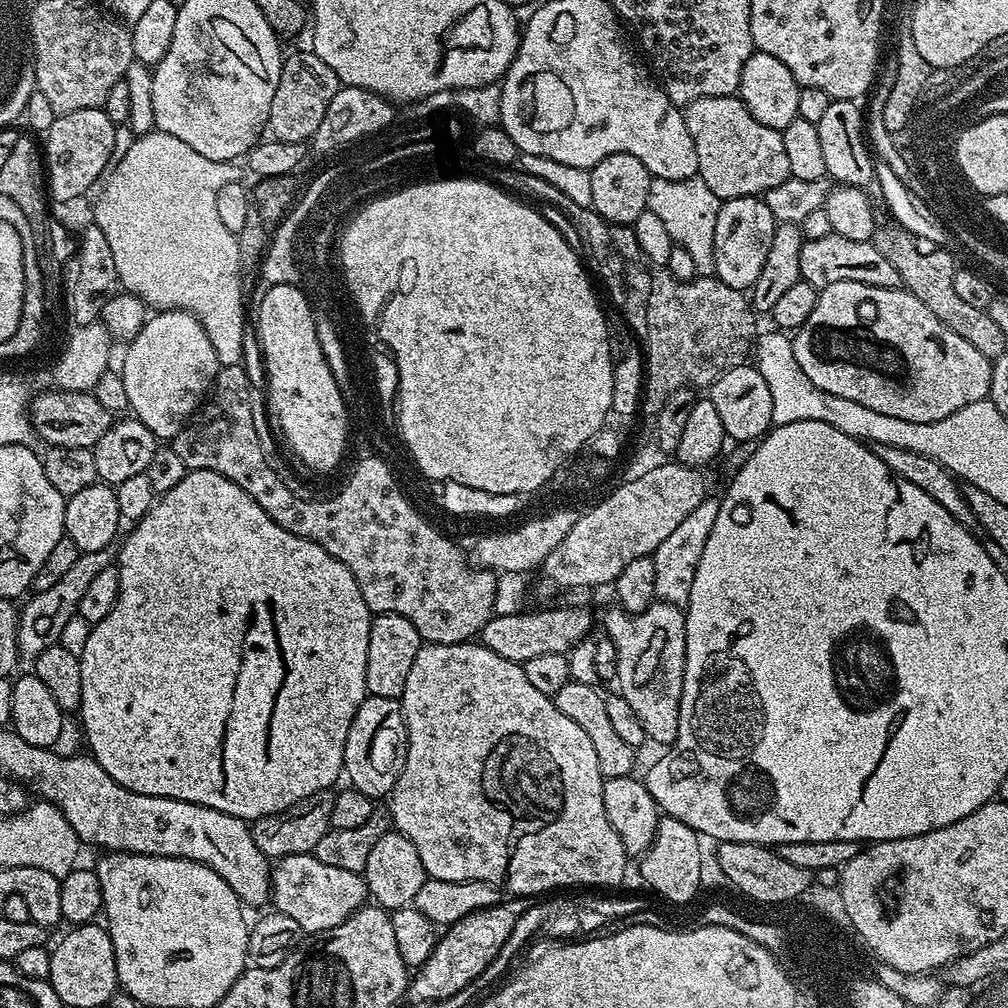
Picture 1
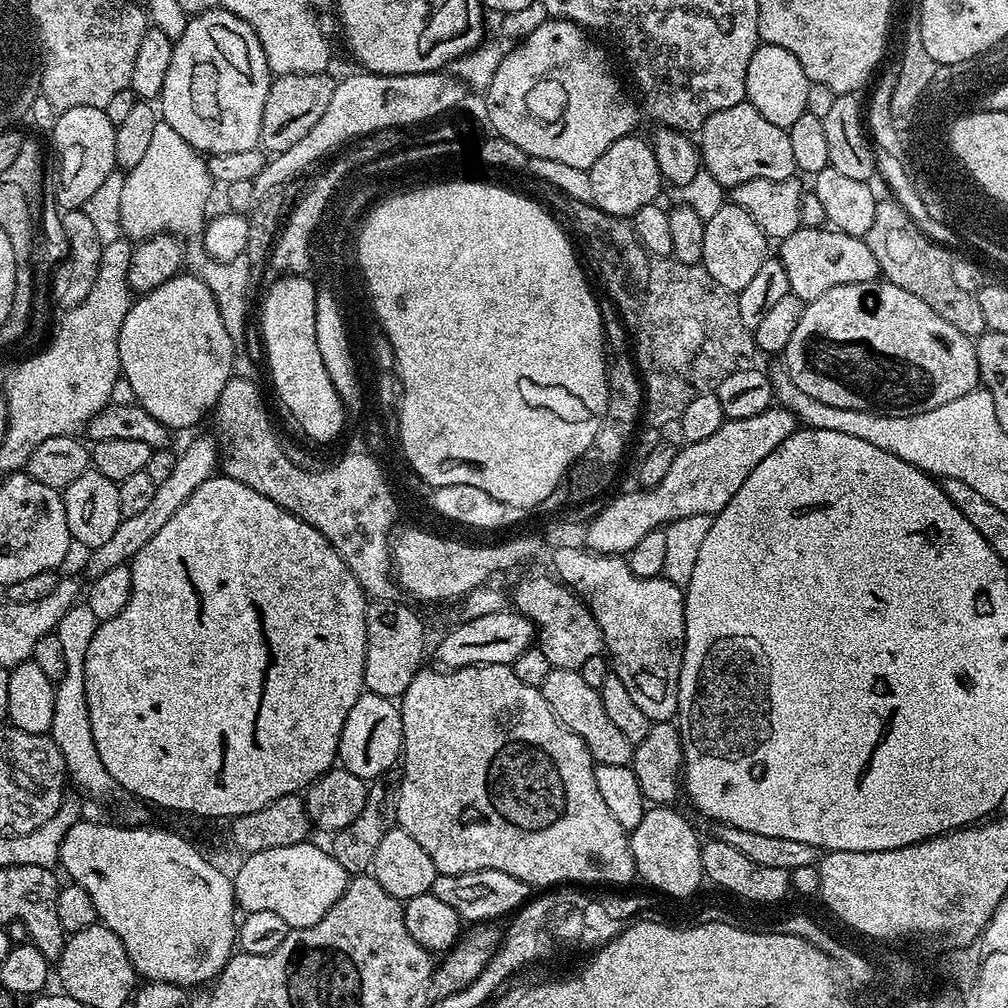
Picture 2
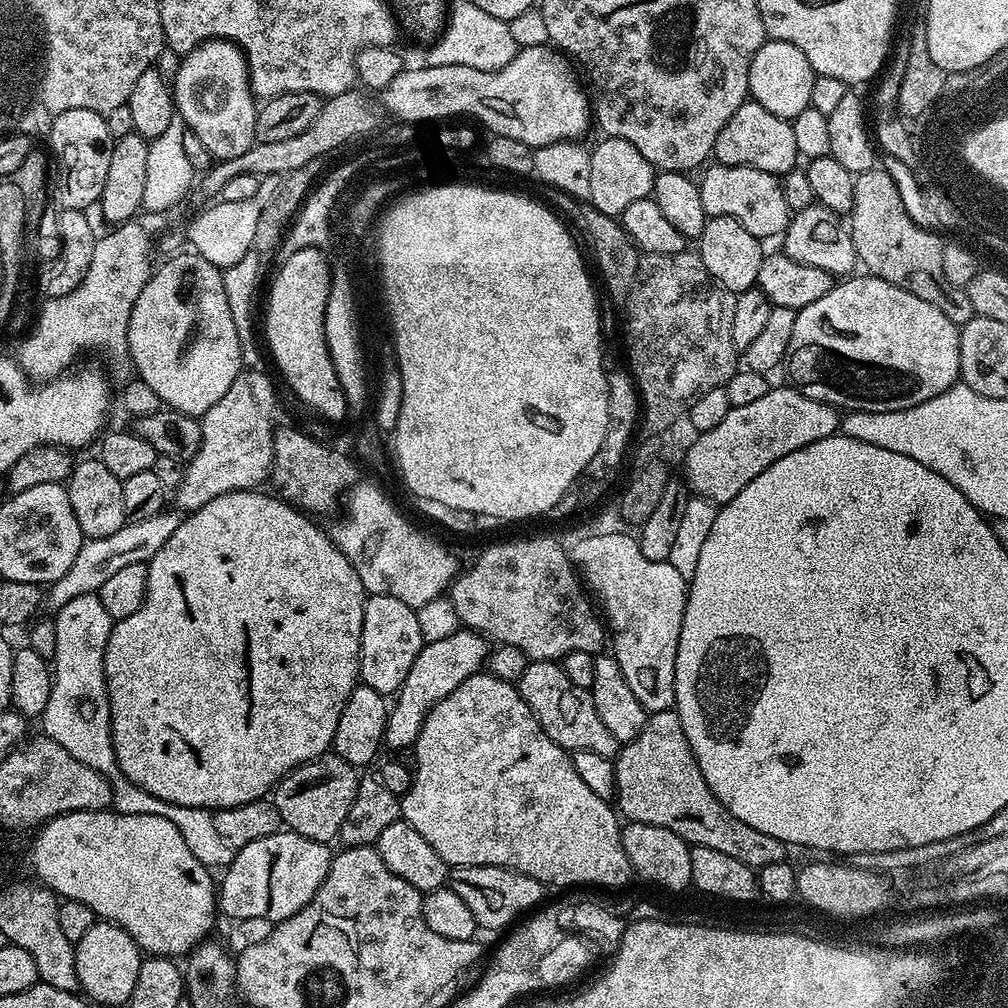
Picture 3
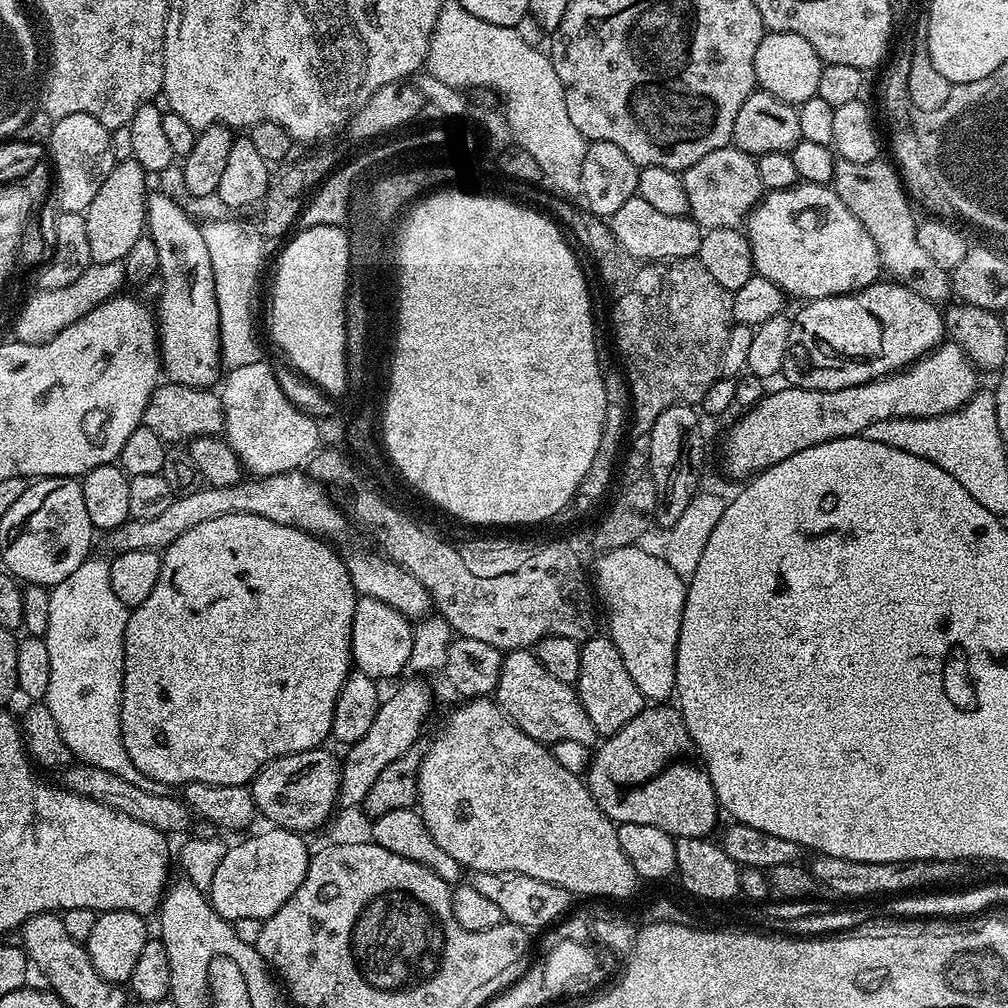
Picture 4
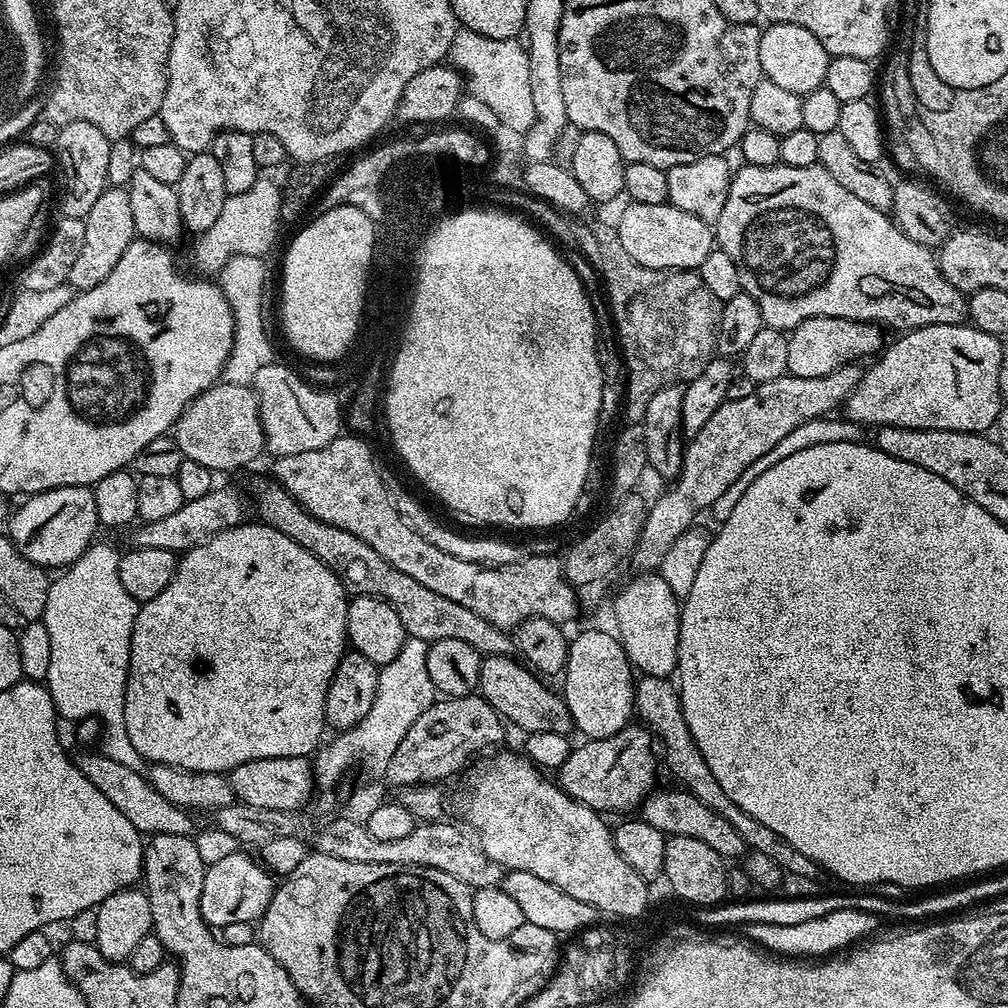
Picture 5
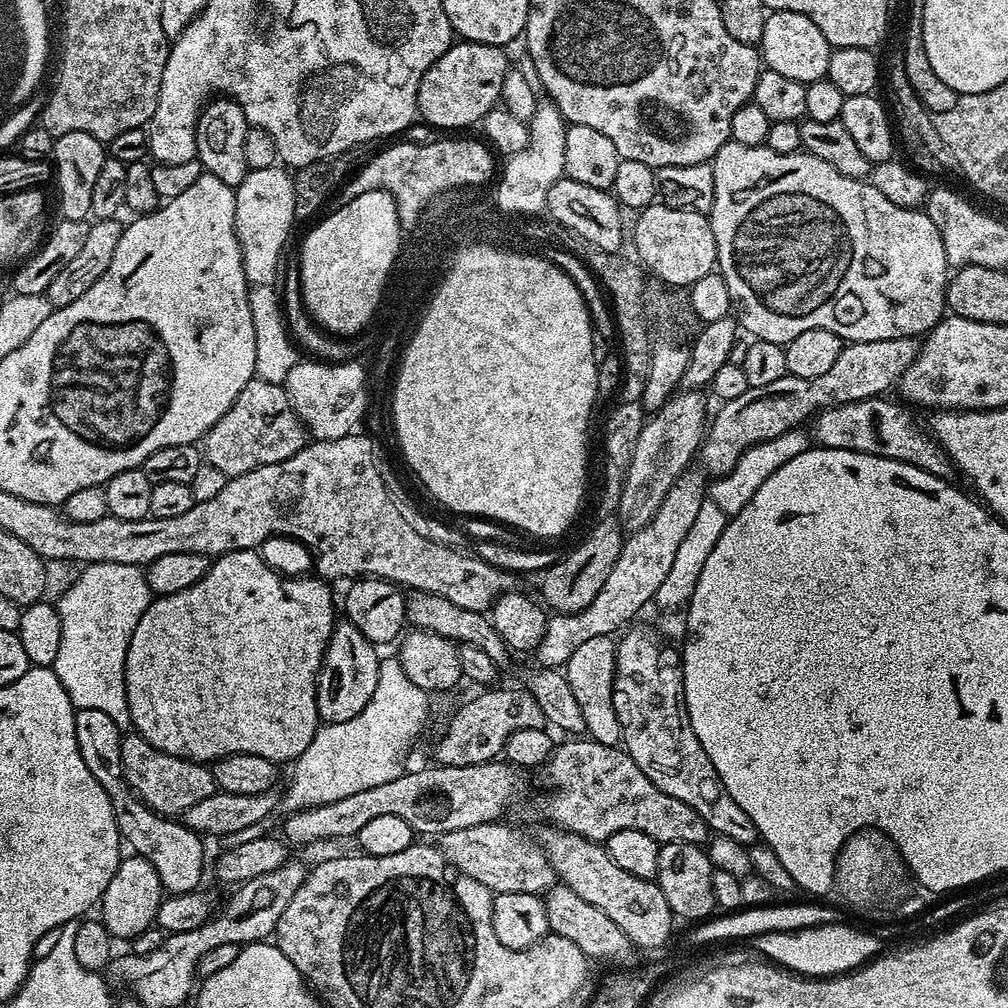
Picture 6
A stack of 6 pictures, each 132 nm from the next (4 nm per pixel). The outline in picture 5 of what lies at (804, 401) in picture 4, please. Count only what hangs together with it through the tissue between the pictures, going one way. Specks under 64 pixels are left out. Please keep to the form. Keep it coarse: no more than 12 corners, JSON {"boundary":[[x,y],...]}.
{"boundary":[[903,333],[842,408],[861,426],[987,433],[1001,337]]}

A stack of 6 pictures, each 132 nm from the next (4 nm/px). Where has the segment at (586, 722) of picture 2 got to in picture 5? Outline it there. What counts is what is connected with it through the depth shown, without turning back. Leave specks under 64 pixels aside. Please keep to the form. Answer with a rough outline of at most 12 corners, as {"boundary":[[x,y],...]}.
{"boundary":[[508,654],[481,659],[479,695],[521,733],[568,736],[563,695]]}

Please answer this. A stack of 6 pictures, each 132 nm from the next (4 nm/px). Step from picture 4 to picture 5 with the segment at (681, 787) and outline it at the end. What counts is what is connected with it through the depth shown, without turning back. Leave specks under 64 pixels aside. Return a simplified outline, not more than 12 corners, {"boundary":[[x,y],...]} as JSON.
{"boundary":[[653,733],[577,743],[560,789],[601,814],[657,787]]}

